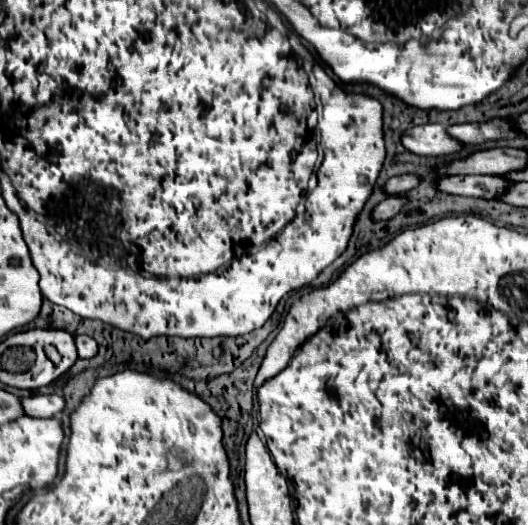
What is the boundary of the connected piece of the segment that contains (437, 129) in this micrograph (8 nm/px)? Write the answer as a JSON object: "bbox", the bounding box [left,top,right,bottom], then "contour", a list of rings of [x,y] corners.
{"bbox":[400,124,462,156],"contour":[[[424,124],[412,126],[400,136],[402,146],[418,156],[448,156],[462,148],[460,142],[444,134],[442,124]]]}

